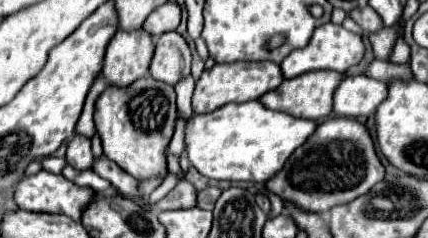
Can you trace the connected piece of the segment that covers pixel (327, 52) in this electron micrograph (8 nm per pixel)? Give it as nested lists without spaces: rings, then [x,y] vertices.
[[[327,23],[327,25],[321,25],[317,27],[317,31],[313,33],[311,41],[307,47],[303,49],[295,49],[291,51],[283,63],[281,63],[281,71],[283,71],[283,77],[285,79],[293,79],[297,75],[303,75],[307,71],[317,71],[317,69],[333,69],[333,71],[339,71],[339,73],[345,73],[349,67],[357,65],[365,55],[365,45],[363,45],[363,39],[361,35],[355,35],[355,33],[349,33],[347,29],[343,29],[341,25],[333,25],[333,23]]]

